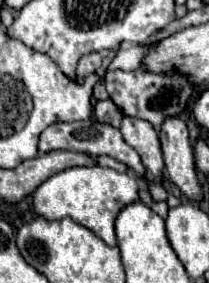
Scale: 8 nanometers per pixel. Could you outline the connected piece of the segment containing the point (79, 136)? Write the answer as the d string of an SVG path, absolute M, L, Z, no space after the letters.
M84 120L84 122L58 122L58 124L52 124L48 126L42 134L40 134L40 144L38 144L38 150L40 152L50 152L50 150L70 150L70 152L84 152L84 154L90 154L90 156L98 156L98 144L106 144L108 150L106 154L112 156L114 160L126 164L128 168L134 170L134 174L142 180L146 176L146 168L140 160L140 154L128 146L120 134L118 128L110 126L110 124L100 124L98 120L92 120L92 126L90 126L90 120Z

